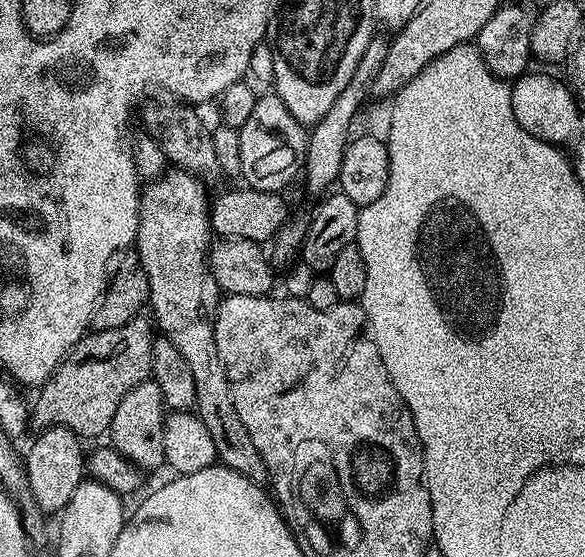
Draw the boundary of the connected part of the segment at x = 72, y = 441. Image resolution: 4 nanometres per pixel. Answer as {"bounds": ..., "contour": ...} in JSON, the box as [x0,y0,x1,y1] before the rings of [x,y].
{"bounds":[24,427,86,513],"contour":[[[48,427],[37,432],[34,444],[24,451],[26,468],[26,486],[31,494],[33,504],[39,512],[54,511],[60,513],[72,501],[72,493],[76,493],[84,478],[86,455],[82,446],[83,440],[72,429],[67,427]]]}

